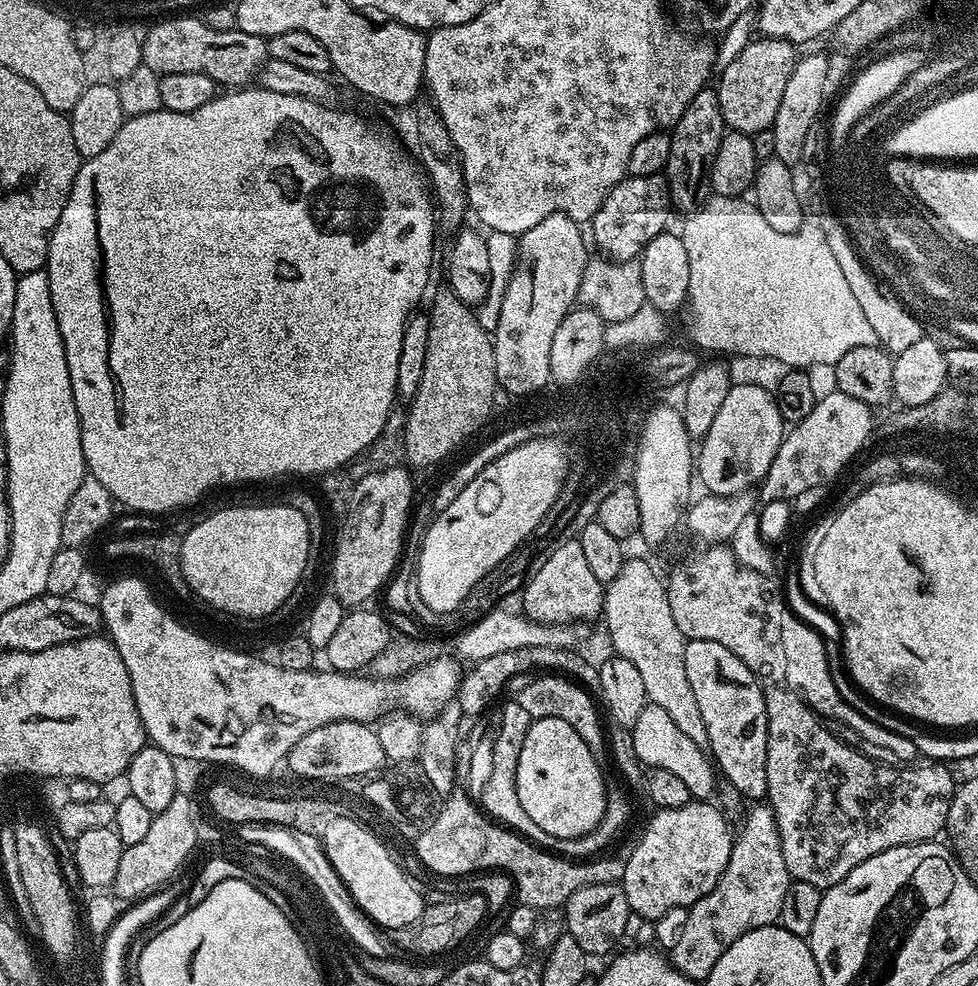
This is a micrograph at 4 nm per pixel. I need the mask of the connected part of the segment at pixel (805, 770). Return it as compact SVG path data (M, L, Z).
M723 543L713 544L711 546L701 547L701 552L696 552L693 556L685 558L681 564L676 564L672 568L672 573L666 576L666 587L668 589L668 601L670 602L670 614L674 614L674 623L678 625L678 630L682 630L685 641L689 640L705 640L706 642L718 642L718 646L726 646L726 650L730 650L730 654L734 654L748 669L756 676L756 681L760 684L762 690L762 698L766 702L766 786L768 787L768 795L766 803L772 809L776 825L778 826L778 838L782 842L782 862L786 862L786 870L792 875L793 880L801 880L802 882L810 882L810 886L818 889L832 888L838 882L842 882L842 878L846 878L846 874L850 874L850 870L854 870L854 866L862 866L862 862L866 862L866 858L874 858L874 854L882 854L882 850L890 850L894 846L906 846L907 844L923 844L932 842L937 839L939 832L945 831L948 815L950 814L950 802L952 795L956 789L956 784L951 780L951 770L947 763L931 762L932 764L920 764L917 768L891 768L888 764L879 764L876 760L871 760L868 756L863 756L856 748L851 748L848 744L843 744L814 713L808 709L808 705L820 716L834 720L848 729L852 730L859 738L868 745L890 752L900 762L910 762L918 754L919 743L912 739L895 734L892 730L886 730L885 727L878 726L872 720L866 718L862 714L858 714L856 710L838 693L834 680L829 674L828 659L825 654L824 640L817 634L808 624L802 623L798 617L792 613L791 608L787 605L784 594L779 583L775 584L775 579L766 574L758 574L756 570L750 570L746 566L742 566L738 562L738 558L734 558L731 547L725 546Z

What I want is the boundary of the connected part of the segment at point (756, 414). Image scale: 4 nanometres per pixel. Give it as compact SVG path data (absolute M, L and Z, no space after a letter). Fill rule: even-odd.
M754 382L733 383L713 425L702 437L694 468L698 480L711 495L743 495L750 486L755 487L769 472L770 464L778 452L786 431L773 391Z

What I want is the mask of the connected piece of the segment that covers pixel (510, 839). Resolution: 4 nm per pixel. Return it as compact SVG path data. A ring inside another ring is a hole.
M453 790L443 801L443 816L414 850L430 871L443 877L446 872L460 872L474 868L478 873L499 870L511 877L514 896L521 904L537 910L556 910L563 906L576 890L603 883L620 884L626 874L626 859L621 856L600 854L595 858L576 859L557 856L531 840L501 826L489 818L461 790Z

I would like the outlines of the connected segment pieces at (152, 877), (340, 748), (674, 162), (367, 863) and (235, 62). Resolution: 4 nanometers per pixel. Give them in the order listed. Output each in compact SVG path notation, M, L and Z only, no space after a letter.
M177 795L166 810L157 813L150 824L149 833L140 842L125 847L115 875L114 892L121 901L137 902L163 889L190 857L188 848L192 844L192 834L198 823L192 814L191 797Z
M339 720L310 730L306 738L299 740L290 749L289 762L290 768L295 768L295 771L304 775L304 778L318 782L324 776L343 776L367 771L380 772L384 768L383 764L386 764L386 757L382 750L382 742L378 742L375 727L360 724L357 720Z
M706 86L686 106L682 118L673 124L670 129L672 141L670 142L670 158L666 169L668 194L670 204L683 214L691 214L700 207L705 199L706 189L710 184L712 163L718 154L718 146L722 142L726 125L722 118L722 106L718 102L715 87Z
M338 822L324 826L322 849L331 868L340 876L341 885L348 888L357 907L374 925L389 930L407 928L423 914L426 900L408 881L407 874L392 857L395 855L386 846L377 846L376 840L368 837L368 832L361 832L358 822Z
M176 14L171 18L173 20L166 20L170 18L160 18L156 25L153 26L152 29L147 33L146 31L143 33L142 39L144 45L142 46L142 54L144 55L144 64L150 70L154 70L156 75L159 77L165 76L166 74L206 74L206 78L210 78L213 80L215 84L218 86L223 86L228 90L239 90L245 86L251 85L253 81L257 79L258 73L261 68L264 66L265 60L269 59L268 55L268 45L266 43L265 37L263 36L251 36L250 34L246 34L245 32L241 32L239 30L214 30L210 26L206 26L203 22L203 19L197 18L196 20L192 16L182 16L186 14Z

